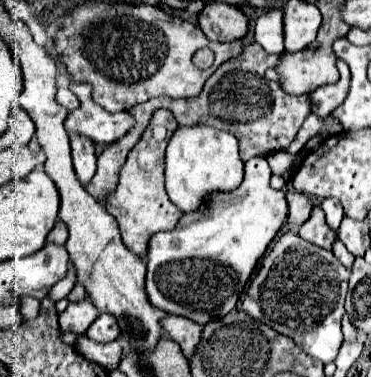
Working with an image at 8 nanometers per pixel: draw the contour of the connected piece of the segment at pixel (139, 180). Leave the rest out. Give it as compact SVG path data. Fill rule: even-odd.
M157 109L153 113L153 119L149 127L145 129L141 141L133 147L133 151L127 157L127 163L121 169L119 185L117 189L107 197L107 211L117 219L117 225L121 229L121 239L127 249L137 253L141 259L147 255L149 239L153 233L159 231L173 231L181 219L181 211L177 205L173 205L165 193L163 187L163 169L165 169L165 147L169 143L169 137L175 133L177 121L167 109ZM155 131L165 131L163 137L155 137Z

